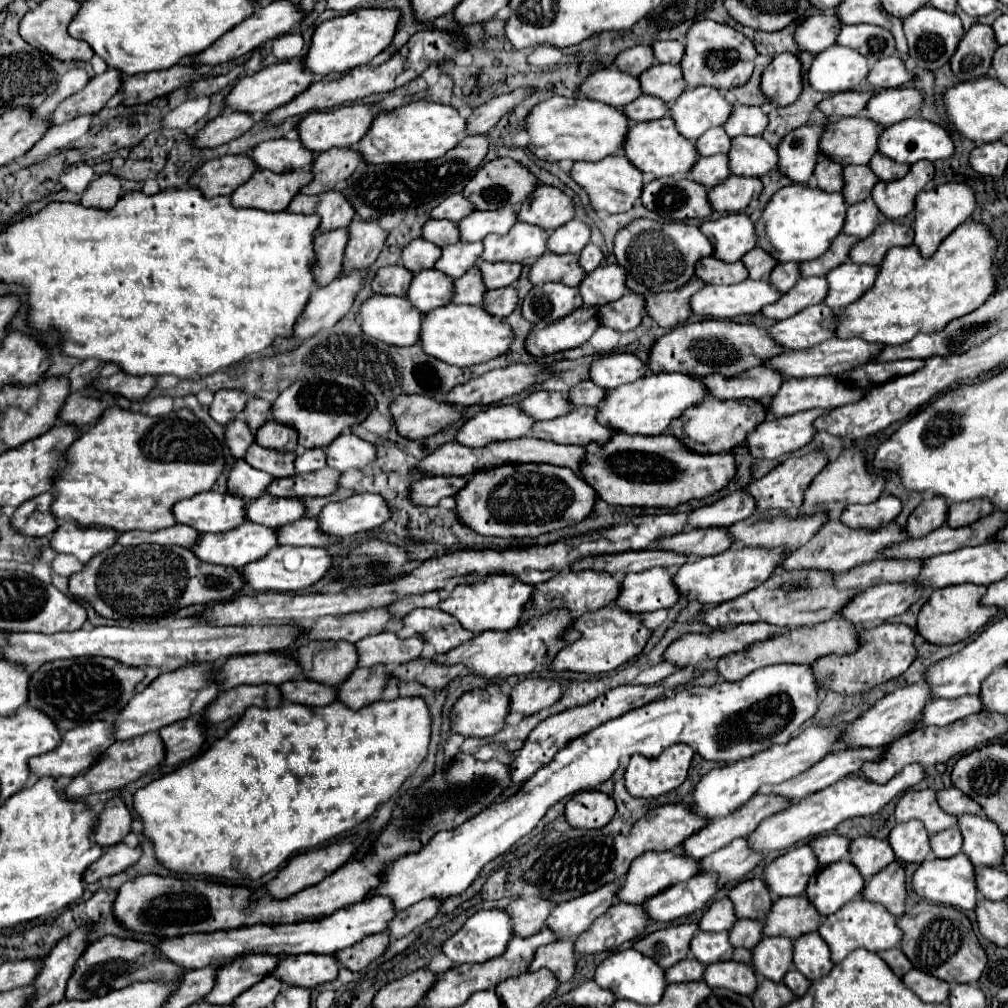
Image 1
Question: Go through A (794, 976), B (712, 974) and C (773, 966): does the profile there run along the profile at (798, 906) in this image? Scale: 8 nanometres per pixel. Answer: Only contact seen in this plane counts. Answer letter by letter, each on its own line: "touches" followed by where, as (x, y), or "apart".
A: apart
B: apart
C: touches (779, 935)

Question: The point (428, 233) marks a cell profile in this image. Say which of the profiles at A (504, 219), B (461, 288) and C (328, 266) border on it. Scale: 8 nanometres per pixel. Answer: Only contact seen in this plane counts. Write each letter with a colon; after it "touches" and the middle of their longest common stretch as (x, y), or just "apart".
A: touches (458, 231)
B: apart
C: apart

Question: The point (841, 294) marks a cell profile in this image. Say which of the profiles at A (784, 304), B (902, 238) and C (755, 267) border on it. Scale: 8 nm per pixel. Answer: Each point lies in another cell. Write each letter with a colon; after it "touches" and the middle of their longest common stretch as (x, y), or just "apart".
A: touches (826, 289)
B: touches (862, 263)
C: apart

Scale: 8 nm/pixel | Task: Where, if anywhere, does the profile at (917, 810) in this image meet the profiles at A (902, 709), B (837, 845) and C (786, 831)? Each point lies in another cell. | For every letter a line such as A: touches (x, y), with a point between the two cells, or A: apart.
A: apart
B: apart
C: touches (904, 791)

